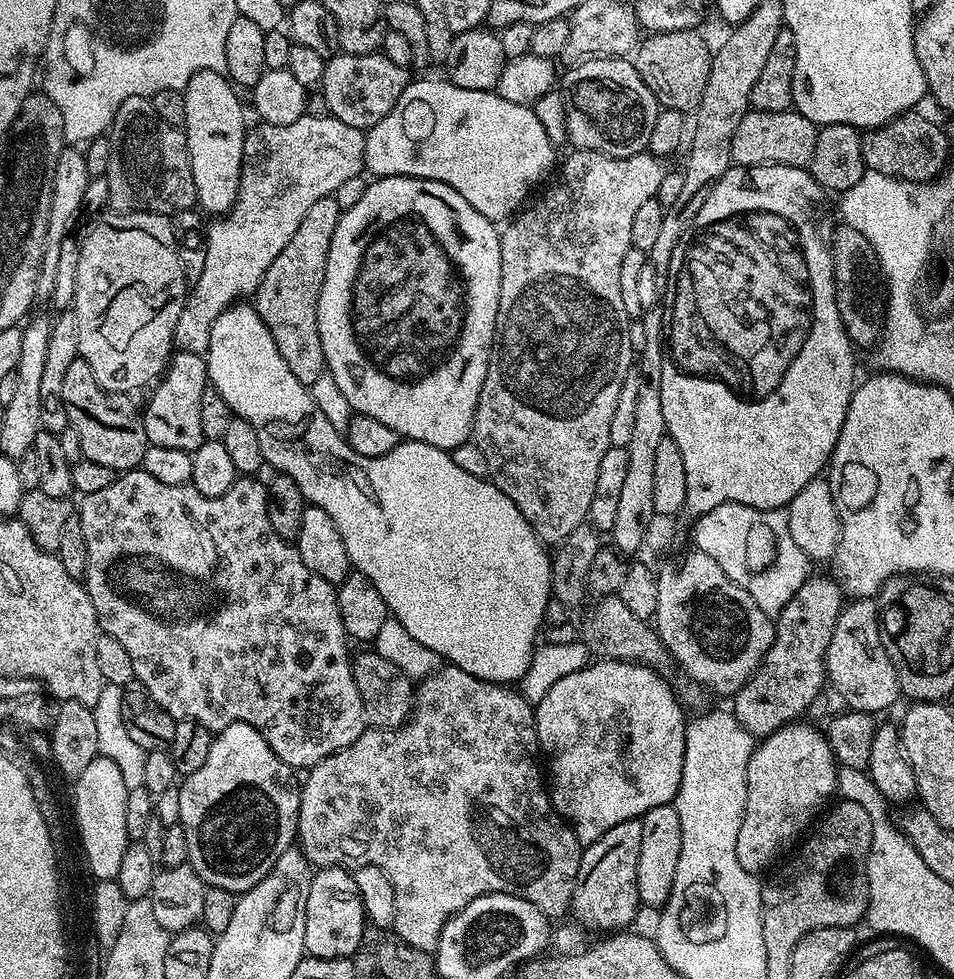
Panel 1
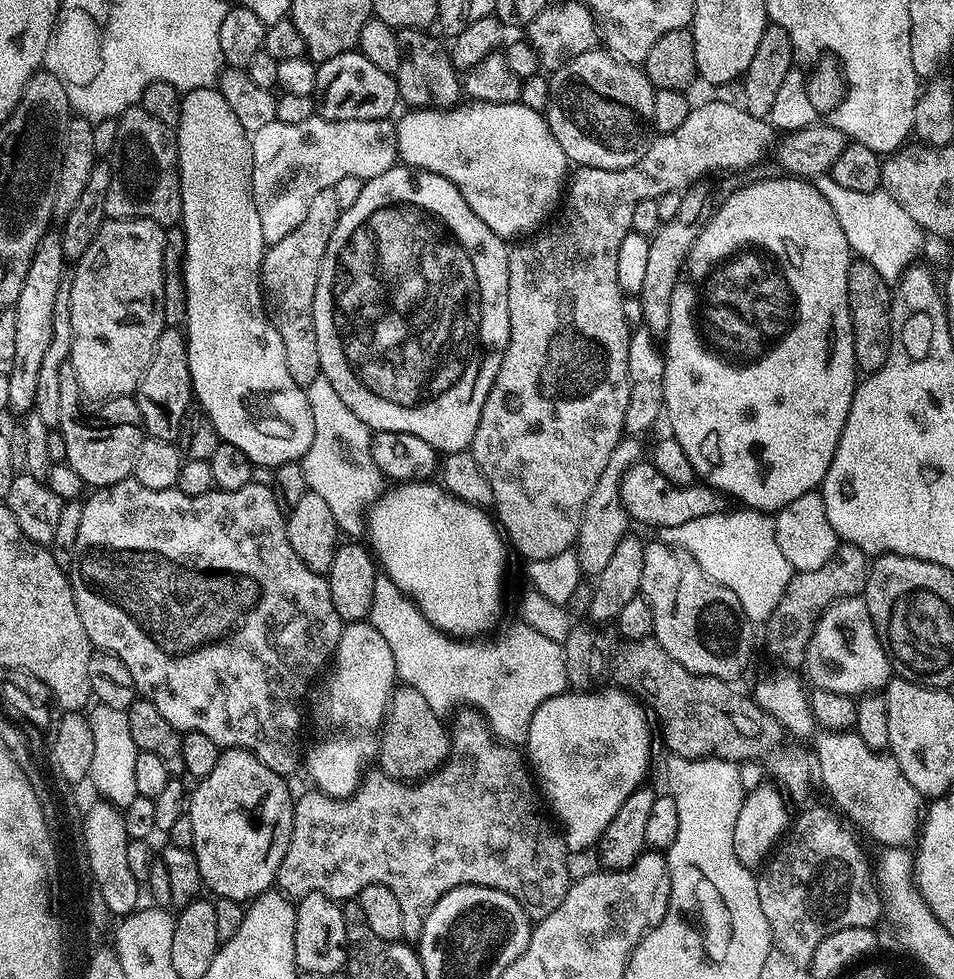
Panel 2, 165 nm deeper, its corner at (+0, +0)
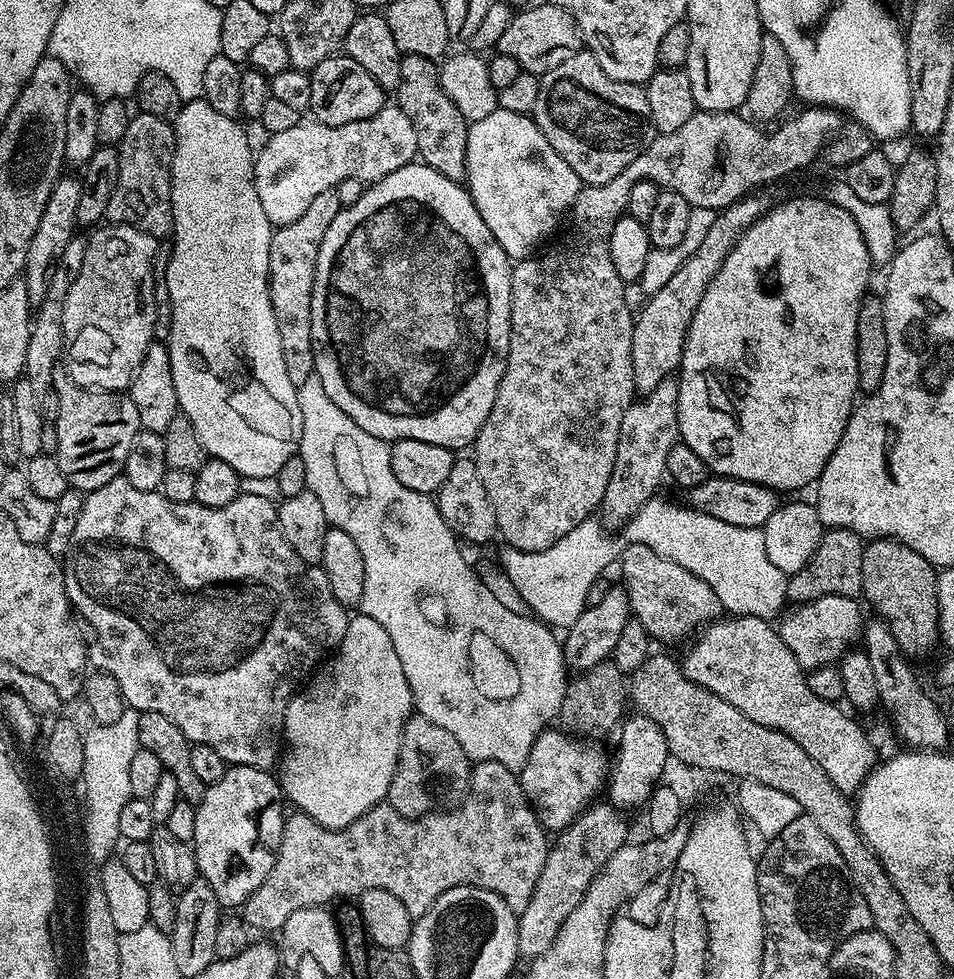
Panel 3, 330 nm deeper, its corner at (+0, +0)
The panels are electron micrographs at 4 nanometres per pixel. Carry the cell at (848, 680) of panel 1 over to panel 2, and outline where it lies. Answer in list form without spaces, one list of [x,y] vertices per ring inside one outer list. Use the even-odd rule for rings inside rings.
[[[863,595],[836,600],[823,612],[803,654],[803,664],[812,679],[812,688],[834,690],[834,694],[860,698],[865,694],[879,693],[887,687],[893,675],[892,663],[888,661],[874,630],[874,622]]]

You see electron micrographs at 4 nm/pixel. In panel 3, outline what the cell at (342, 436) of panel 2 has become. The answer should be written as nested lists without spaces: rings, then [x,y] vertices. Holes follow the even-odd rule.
[[[317,376],[306,378],[306,382],[302,382],[302,386],[296,389],[296,393],[298,394],[298,410],[302,410],[302,438],[298,455],[302,458],[302,462],[306,462],[307,491],[318,494],[318,502],[322,502],[322,510],[326,513],[329,525],[338,530],[346,530],[346,534],[354,538],[358,551],[362,553],[362,562],[366,566],[366,586],[362,586],[359,611],[365,616],[374,618],[374,622],[378,622],[378,626],[382,626],[386,634],[390,634],[390,642],[394,642],[398,662],[402,662],[402,670],[410,682],[415,711],[419,715],[430,718],[434,726],[442,726],[442,730],[454,734],[454,739],[458,741],[458,746],[462,746],[469,761],[489,760],[513,770],[523,768],[530,754],[530,746],[534,746],[538,734],[559,717],[564,691],[568,688],[569,677],[564,676],[564,672],[566,673],[564,649],[557,633],[544,621],[533,618],[531,615],[506,610],[505,606],[494,598],[494,594],[479,580],[475,567],[470,562],[468,565],[463,550],[459,548],[461,545],[458,543],[458,537],[437,510],[435,499],[431,495],[410,490],[402,486],[402,482],[398,482],[398,477],[390,466],[389,445],[379,440],[374,434],[362,430],[362,426],[358,426],[342,410],[338,410],[338,406],[330,402],[330,394],[322,390],[322,382]]]

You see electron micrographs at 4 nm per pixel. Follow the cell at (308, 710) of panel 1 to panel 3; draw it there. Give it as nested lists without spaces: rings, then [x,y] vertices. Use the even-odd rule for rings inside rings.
[[[121,474],[106,482],[106,486],[98,486],[98,490],[85,495],[78,526],[74,526],[72,544],[68,547],[67,554],[62,557],[68,599],[73,609],[79,615],[81,612],[85,622],[96,631],[96,641],[87,645],[89,665],[95,671],[110,674],[118,681],[127,707],[134,708],[139,713],[153,712],[170,718],[170,722],[174,722],[174,726],[178,726],[182,734],[186,734],[189,742],[211,746],[217,754],[222,754],[224,763],[229,766],[241,764],[265,770],[277,767],[282,756],[286,706],[301,685],[309,679],[313,669],[329,653],[339,648],[350,619],[349,609],[336,601],[323,570],[317,571],[315,576],[312,573],[315,571],[294,554],[294,550],[280,532],[276,509],[277,505],[273,501],[255,494],[241,494],[234,498],[234,502],[221,508],[202,506],[195,502],[175,504],[167,500],[159,490],[147,492],[130,486],[128,479]],[[204,582],[210,584],[208,590],[200,590]]]

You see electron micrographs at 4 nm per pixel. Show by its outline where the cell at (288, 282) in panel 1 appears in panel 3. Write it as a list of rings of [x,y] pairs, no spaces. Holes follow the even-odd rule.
[[[335,190],[317,194],[295,222],[279,225],[272,233],[268,289],[274,310],[274,322],[278,322],[278,338],[282,342],[282,358],[286,361],[286,374],[296,389],[316,371],[310,318],[314,274],[318,266],[318,250],[322,250],[322,238],[326,238],[326,230],[330,230],[330,222],[338,218],[341,207]]]

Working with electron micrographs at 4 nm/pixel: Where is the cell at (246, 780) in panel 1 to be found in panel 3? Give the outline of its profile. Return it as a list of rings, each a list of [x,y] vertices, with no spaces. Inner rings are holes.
[[[242,766],[229,767],[218,782],[207,785],[204,796],[196,805],[196,821],[194,822],[194,838],[191,845],[196,850],[196,870],[203,880],[214,890],[221,906],[228,910],[239,909],[262,886],[266,874],[270,874],[270,866],[276,861],[276,851],[282,838],[282,830],[286,819],[286,800],[282,795],[280,781],[271,771]]]

